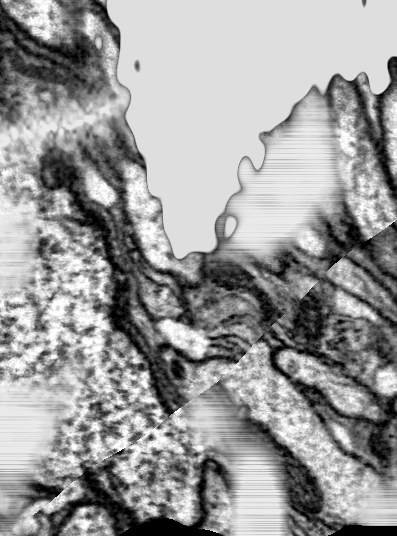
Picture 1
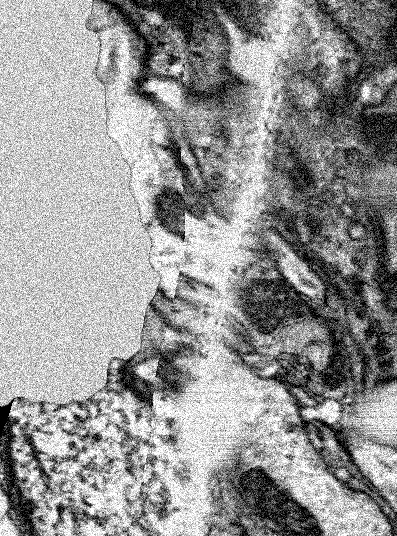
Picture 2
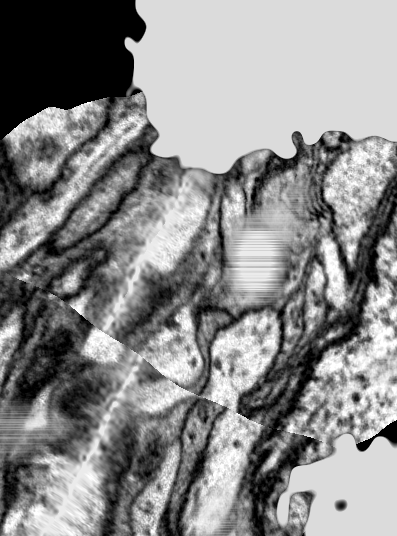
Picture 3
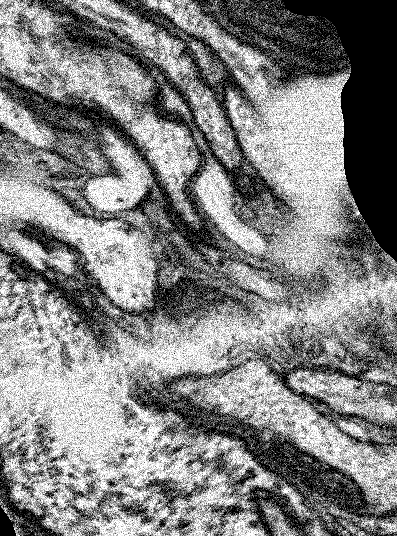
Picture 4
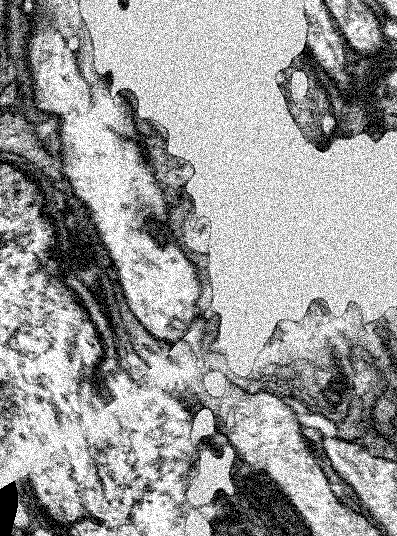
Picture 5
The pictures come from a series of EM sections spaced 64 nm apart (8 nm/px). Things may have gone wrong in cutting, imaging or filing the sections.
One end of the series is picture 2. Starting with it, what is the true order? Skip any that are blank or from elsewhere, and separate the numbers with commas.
2, 5, 3, 4, 1

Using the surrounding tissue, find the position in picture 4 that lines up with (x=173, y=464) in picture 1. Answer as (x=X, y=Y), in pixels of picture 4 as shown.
(x=219, y=512)

